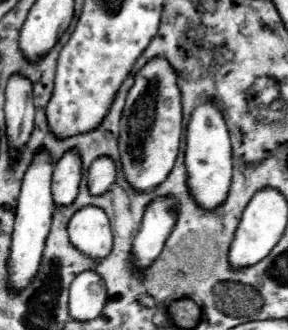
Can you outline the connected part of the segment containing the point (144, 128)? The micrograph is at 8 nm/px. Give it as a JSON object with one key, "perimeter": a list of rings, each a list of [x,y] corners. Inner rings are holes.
{"perimeter":[[[155,56],[135,74],[121,118],[121,164],[133,188],[149,190],[167,178],[179,152],[181,130],[181,90],[177,86],[177,72],[165,56]]]}

